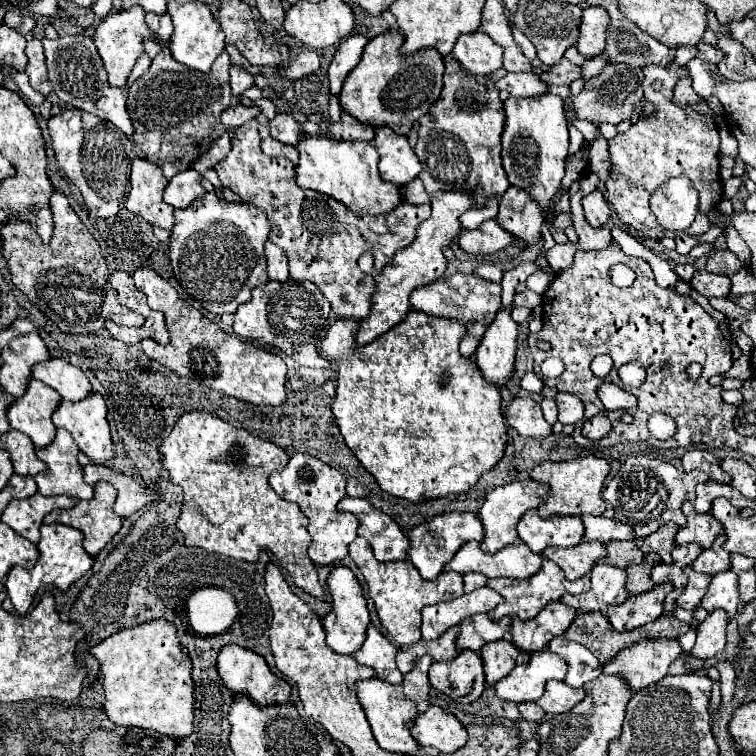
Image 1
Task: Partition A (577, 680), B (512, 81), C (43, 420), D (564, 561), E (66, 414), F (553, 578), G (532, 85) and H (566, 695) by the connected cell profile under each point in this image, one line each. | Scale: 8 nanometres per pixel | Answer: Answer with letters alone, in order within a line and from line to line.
A
B G
C
D
E
F
H

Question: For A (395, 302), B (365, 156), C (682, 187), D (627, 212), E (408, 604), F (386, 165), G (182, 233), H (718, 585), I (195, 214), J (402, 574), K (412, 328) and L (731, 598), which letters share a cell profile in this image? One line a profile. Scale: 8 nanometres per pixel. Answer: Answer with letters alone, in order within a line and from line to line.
A
B
C
D
E J
F
G I
H L
K

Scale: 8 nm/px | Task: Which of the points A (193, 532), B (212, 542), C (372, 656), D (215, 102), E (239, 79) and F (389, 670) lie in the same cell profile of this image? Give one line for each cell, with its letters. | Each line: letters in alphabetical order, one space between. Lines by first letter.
A B
C F
D
E

